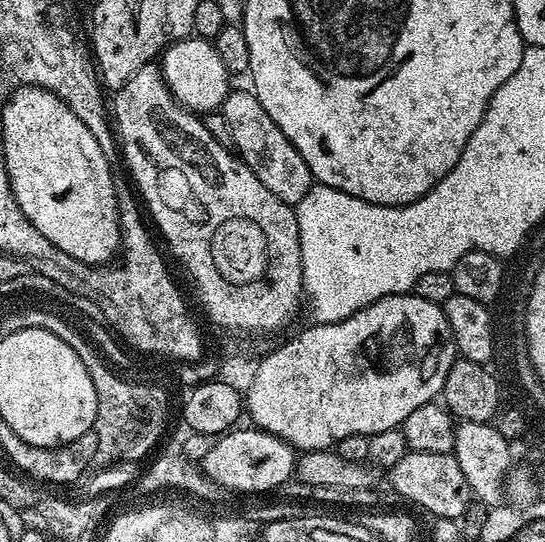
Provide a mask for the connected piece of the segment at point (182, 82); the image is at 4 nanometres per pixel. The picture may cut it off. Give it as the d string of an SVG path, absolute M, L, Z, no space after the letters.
M190 35L183 41L175 41L161 54L159 64L174 101L191 113L206 115L212 109L213 112L220 110L231 91L231 74L223 67L212 41L203 41L196 35Z

